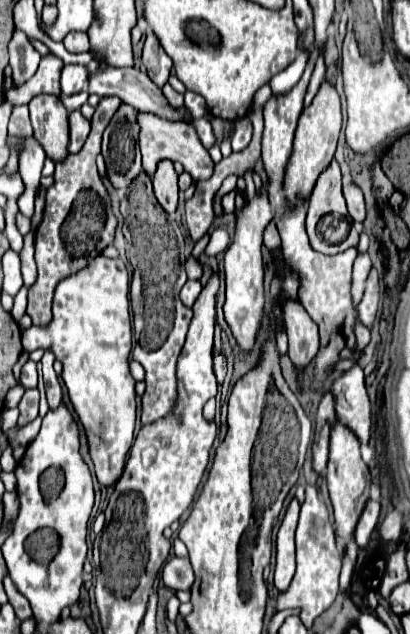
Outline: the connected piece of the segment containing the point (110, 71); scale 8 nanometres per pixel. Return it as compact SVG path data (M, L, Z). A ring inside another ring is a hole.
M107 66L107 68L101 68L97 72L91 74L91 80L89 80L89 92L97 94L97 96L119 96L123 102L131 104L133 108L137 108L139 112L145 112L145 114L157 114L165 120L173 120L173 122L191 122L193 116L189 110L169 110L169 104L165 102L165 96L161 92L159 86L153 86L153 82L149 80L149 76L139 70L139 68L113 68L113 66Z

